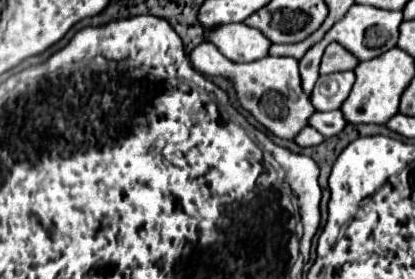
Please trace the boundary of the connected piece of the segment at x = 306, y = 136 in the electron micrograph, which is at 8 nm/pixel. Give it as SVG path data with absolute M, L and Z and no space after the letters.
M303 127L293 141L295 141L299 147L315 147L315 145L319 145L319 143L323 141L323 137L321 137L321 133L317 133L315 129Z

